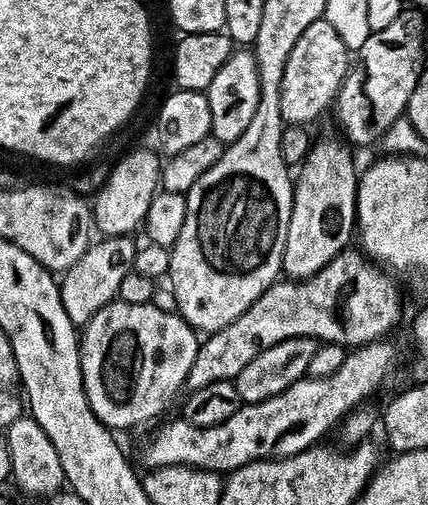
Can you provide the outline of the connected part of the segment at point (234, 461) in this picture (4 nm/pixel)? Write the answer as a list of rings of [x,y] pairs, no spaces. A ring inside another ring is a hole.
[[[390,339],[372,341],[369,345],[357,346],[353,351],[347,352],[344,364],[336,375],[327,377],[305,376],[301,381],[292,383],[280,395],[276,395],[267,401],[261,401],[255,405],[245,403],[238,406],[238,409],[231,417],[224,419],[224,423],[216,423],[208,427],[200,427],[188,423],[184,419],[178,421],[163,420],[158,434],[147,443],[142,449],[142,461],[150,469],[159,469],[169,465],[190,465],[193,469],[213,469],[215,473],[229,475],[235,469],[244,467],[253,461],[265,461],[279,457],[292,457],[295,453],[311,448],[330,428],[337,426],[342,418],[348,413],[353,413],[359,408],[386,380],[398,361],[398,353]]]

